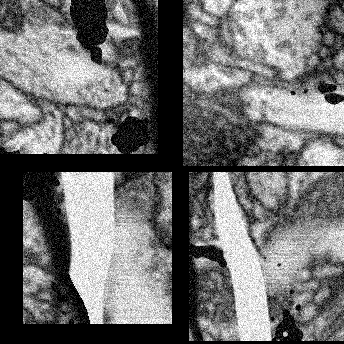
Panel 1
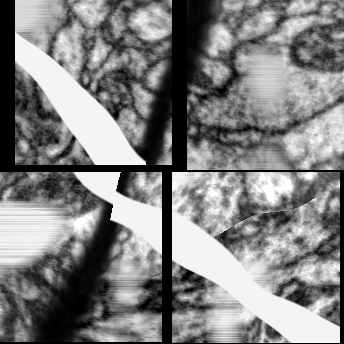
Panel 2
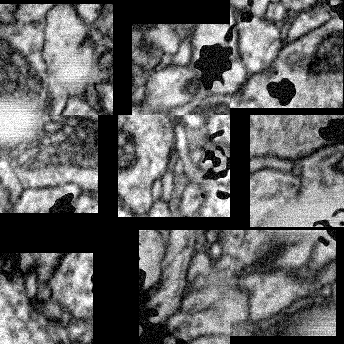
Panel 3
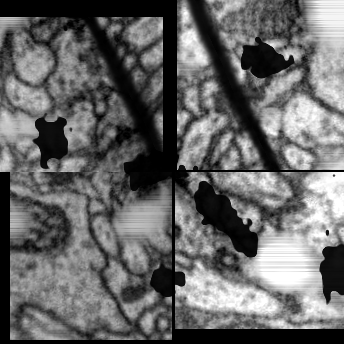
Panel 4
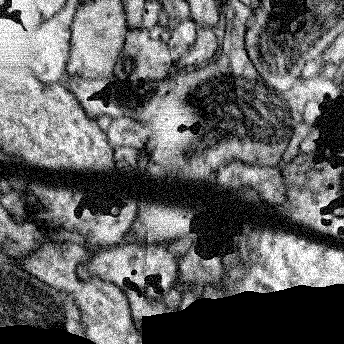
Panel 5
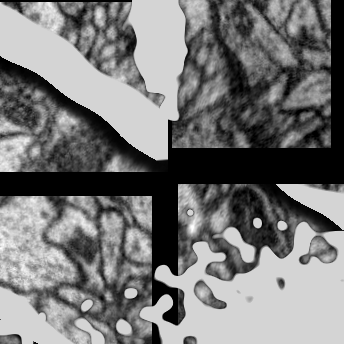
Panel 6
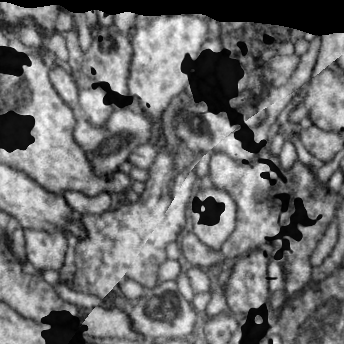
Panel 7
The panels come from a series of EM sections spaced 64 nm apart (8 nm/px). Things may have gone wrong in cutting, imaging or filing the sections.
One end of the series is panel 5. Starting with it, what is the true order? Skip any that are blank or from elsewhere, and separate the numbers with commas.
5, 3, 1, 2, 7, 4, 6

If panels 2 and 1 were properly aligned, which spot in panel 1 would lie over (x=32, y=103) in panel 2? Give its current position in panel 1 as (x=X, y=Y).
(x=296, y=216)

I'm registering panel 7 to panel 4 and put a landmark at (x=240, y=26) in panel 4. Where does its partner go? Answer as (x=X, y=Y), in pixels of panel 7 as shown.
(x=241, y=35)

